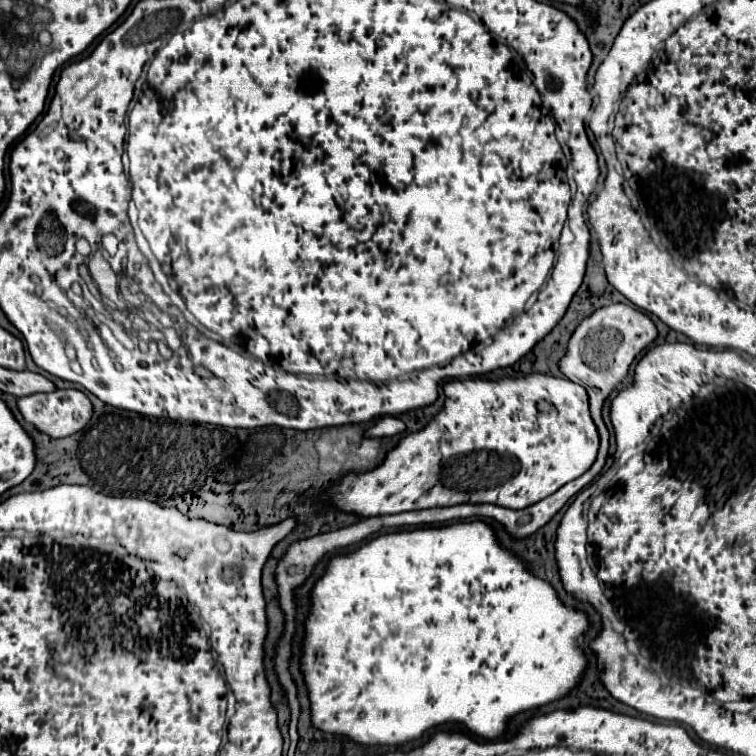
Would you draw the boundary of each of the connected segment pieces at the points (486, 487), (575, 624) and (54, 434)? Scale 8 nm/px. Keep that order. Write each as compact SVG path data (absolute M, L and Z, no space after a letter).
M543 374L503 378L497 382L475 378L447 382L443 390L447 394L445 408L421 432L405 436L379 468L339 480L327 494L331 504L365 518L465 502L493 502L503 504L505 508L527 508L579 478L597 458L599 432L589 412L589 396L583 386L571 380Z
M483 520L455 522L437 528L417 526L413 530L378 534L354 550L329 556L325 572L316 578L311 590L311 610L305 618L305 640L301 656L301 674L311 702L311 724L325 734L339 734L361 746L401 746L419 740L429 728L451 722L461 724L471 734L495 740L507 732L507 724L515 714L561 700L581 682L587 670L583 644L589 628L589 616L563 604L557 590L549 582L539 580L527 568L521 556L509 548L503 548L495 536L493 526Z
M75 388L19 398L19 410L27 422L31 422L37 430L49 434L51 438L65 438L81 432L91 422L91 416L93 416L91 400L81 390L75 390Z

